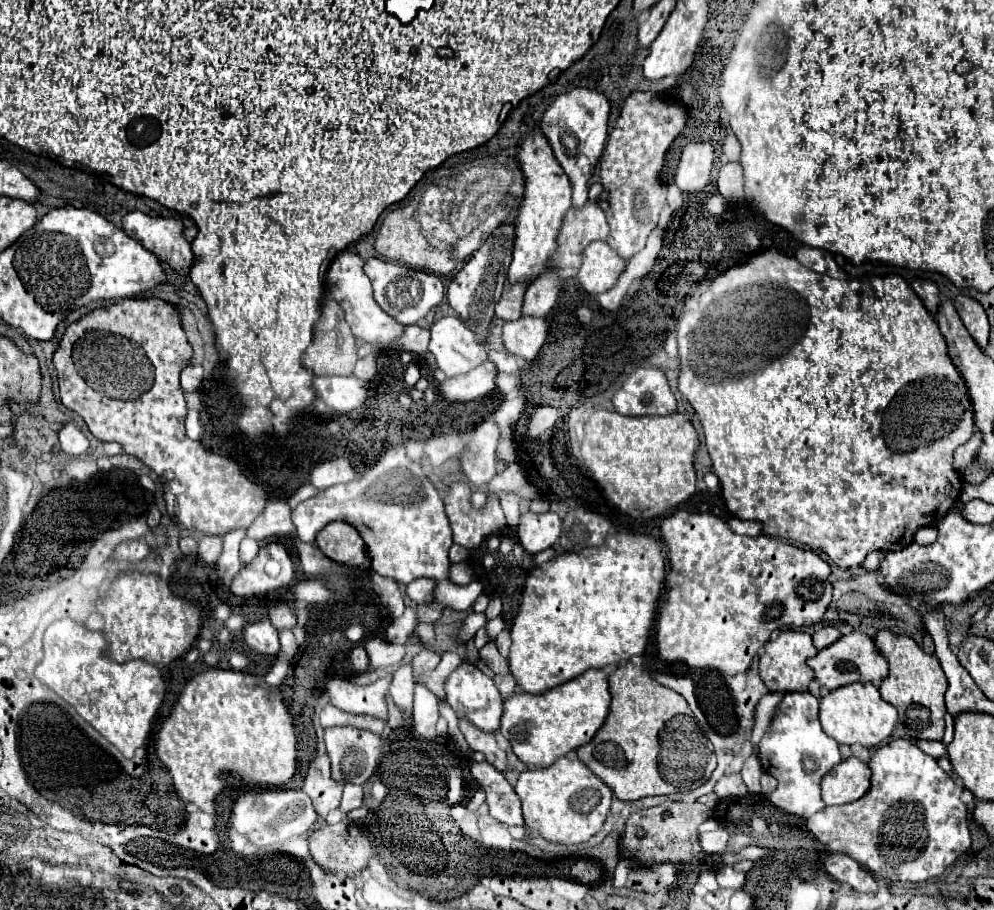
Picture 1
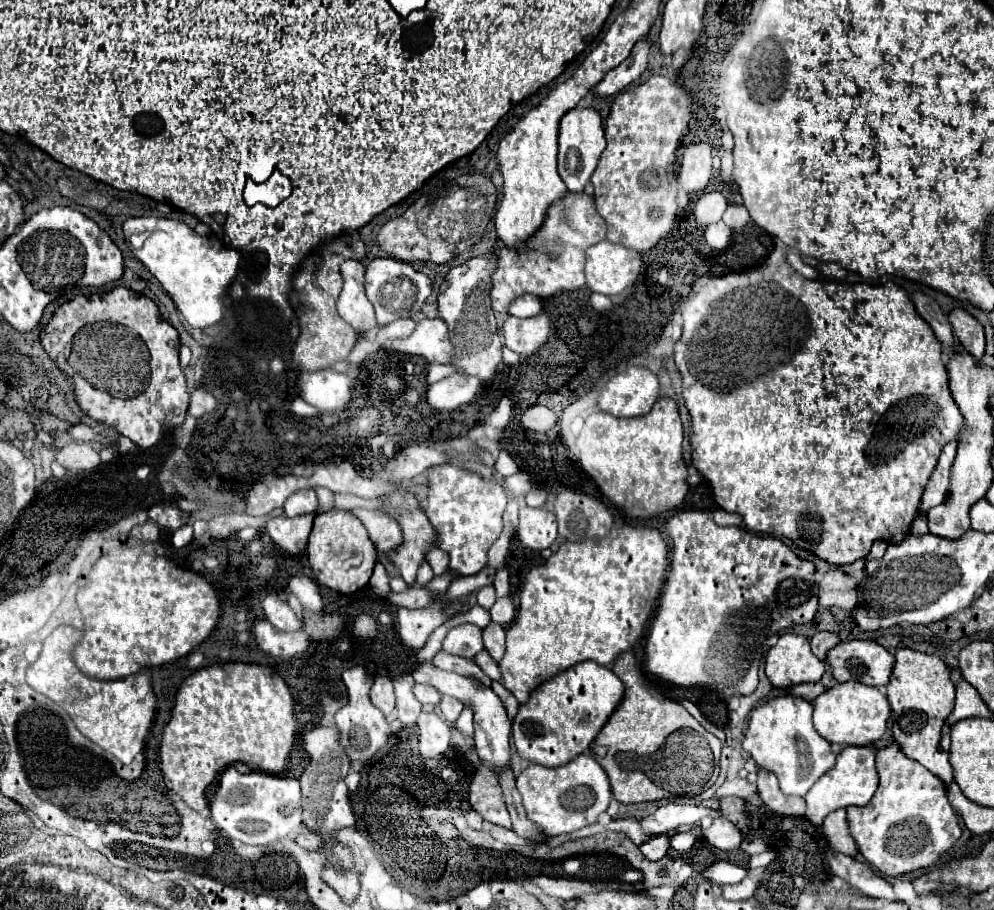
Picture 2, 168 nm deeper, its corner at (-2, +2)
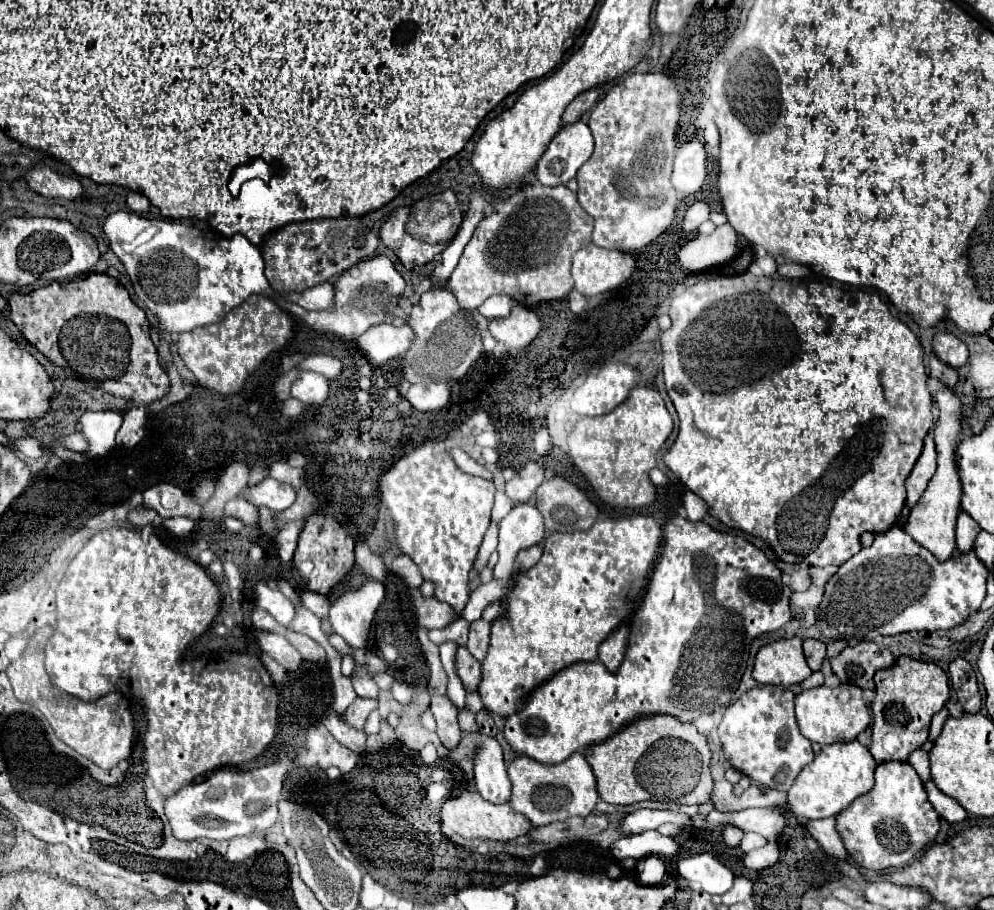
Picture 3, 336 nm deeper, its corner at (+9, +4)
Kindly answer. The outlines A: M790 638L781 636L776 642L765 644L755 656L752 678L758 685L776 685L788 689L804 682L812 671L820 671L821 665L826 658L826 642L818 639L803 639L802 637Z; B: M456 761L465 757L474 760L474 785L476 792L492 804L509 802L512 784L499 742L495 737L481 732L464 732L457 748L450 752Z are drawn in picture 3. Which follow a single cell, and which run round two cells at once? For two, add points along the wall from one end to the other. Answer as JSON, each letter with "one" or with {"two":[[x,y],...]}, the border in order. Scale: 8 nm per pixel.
{"A":{"two":[[802,638],[801,647],[804,660],[811,671]]},"B":"one"}

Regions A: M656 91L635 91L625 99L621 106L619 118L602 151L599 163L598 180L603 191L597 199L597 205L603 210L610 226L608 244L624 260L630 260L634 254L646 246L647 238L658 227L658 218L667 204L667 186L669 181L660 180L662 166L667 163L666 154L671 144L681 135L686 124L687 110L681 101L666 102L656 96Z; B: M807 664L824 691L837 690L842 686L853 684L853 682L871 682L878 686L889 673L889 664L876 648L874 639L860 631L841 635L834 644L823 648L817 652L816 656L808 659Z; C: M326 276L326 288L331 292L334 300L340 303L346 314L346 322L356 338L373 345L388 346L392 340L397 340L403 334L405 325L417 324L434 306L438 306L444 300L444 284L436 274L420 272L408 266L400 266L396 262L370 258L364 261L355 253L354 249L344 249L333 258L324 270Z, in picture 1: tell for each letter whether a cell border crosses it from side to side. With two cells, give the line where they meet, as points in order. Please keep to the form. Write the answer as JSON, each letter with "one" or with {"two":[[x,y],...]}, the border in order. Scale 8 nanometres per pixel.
{"A":"one","B":"one","C":{"two":[[365,261],[363,272],[370,280],[375,301],[390,316],[404,325]]}}

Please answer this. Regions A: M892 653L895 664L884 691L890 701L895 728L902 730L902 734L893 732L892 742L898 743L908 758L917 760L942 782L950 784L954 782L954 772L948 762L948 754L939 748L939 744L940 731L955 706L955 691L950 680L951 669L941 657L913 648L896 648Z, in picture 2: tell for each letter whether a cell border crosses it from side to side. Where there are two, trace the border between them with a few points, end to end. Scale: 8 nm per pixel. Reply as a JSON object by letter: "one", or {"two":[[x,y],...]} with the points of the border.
{"A":"one"}

